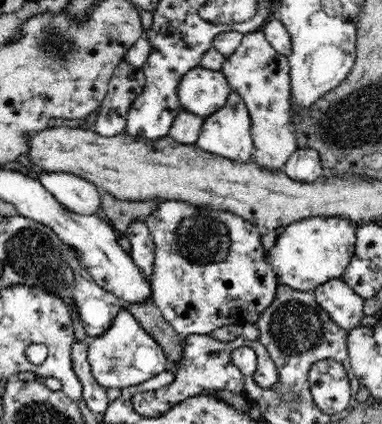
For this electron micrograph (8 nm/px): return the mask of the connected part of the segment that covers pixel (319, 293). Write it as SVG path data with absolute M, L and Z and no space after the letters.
M341 277L320 284L313 293L316 302L336 327L346 333L352 331L352 328L360 327L360 322L366 315L363 311L364 299L348 287Z

